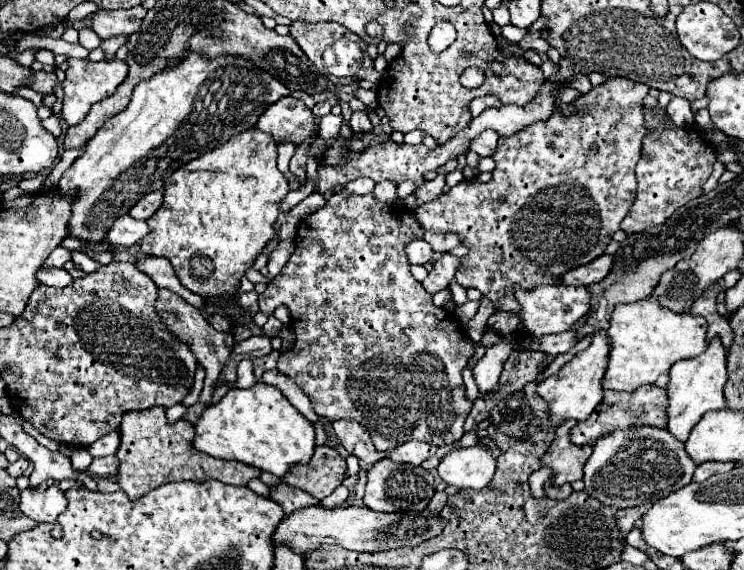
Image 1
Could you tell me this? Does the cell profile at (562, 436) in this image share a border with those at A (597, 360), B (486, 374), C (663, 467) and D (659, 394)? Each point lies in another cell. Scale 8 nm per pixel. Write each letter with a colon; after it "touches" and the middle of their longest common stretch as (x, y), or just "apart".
A: touches (568, 420)
B: apart
C: touches (586, 461)
D: touches (574, 443)

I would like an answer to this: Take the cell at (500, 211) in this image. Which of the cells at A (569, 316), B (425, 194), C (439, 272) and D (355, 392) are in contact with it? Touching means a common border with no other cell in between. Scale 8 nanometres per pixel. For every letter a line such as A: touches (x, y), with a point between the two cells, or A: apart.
A: touches (529, 289)
B: touches (430, 201)
C: touches (457, 268)
D: touches (418, 221)

